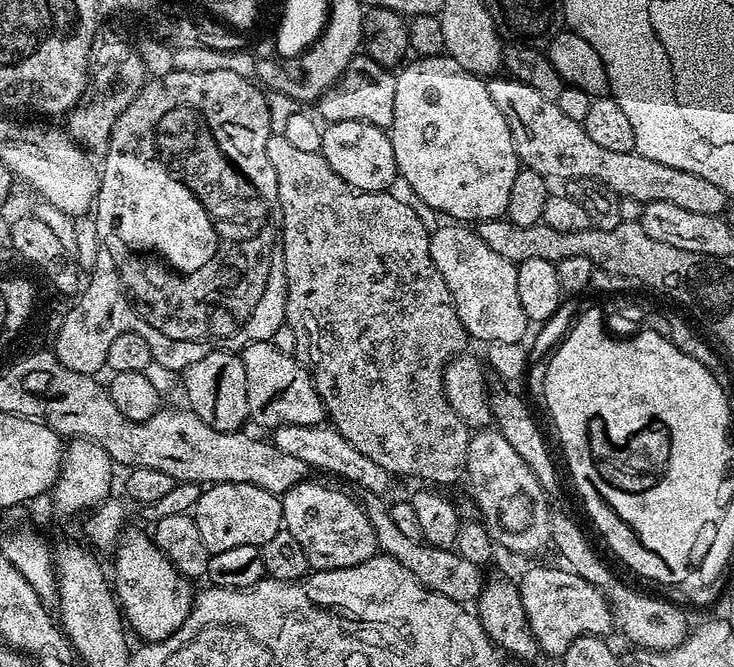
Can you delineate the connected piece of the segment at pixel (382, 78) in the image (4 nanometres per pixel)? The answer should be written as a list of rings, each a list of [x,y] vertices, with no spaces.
[[[367,54],[353,55],[343,75],[319,94],[319,119],[328,124],[365,120],[379,128],[391,129],[392,119],[394,118],[395,85],[396,77],[389,69],[379,65]]]

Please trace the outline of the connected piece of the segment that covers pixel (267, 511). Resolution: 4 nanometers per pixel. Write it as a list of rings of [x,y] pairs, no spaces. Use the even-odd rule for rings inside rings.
[[[213,484],[201,491],[198,502],[194,506],[194,515],[198,534],[202,534],[202,542],[208,547],[209,553],[231,550],[234,546],[263,546],[282,530],[284,523],[284,505],[281,497],[270,494],[253,484]]]

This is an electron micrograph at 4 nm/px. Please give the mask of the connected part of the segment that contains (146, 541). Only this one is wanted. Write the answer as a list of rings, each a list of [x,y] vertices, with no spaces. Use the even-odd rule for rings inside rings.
[[[140,532],[121,535],[115,545],[115,552],[114,596],[127,627],[131,631],[133,628],[144,642],[165,640],[173,636],[178,626],[182,626],[182,622],[186,622],[192,612],[194,591],[188,585],[191,584],[189,577],[177,571],[151,535],[143,536]]]

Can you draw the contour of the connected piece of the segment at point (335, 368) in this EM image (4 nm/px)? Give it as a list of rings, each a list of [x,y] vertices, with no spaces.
[[[273,134],[266,142],[266,158],[270,158],[270,166],[274,166],[274,178],[278,178],[278,202],[280,203],[280,219],[282,221],[282,239],[284,242],[284,273],[288,293],[284,299],[284,319],[287,327],[292,327],[296,340],[302,351],[308,355],[312,380],[322,399],[331,427],[340,432],[342,438],[361,451],[368,458],[384,467],[389,474],[402,472],[408,476],[422,476],[426,480],[434,480],[440,484],[452,484],[461,479],[468,463],[468,441],[470,428],[460,415],[450,406],[444,393],[444,366],[453,356],[463,353],[466,333],[458,318],[452,295],[438,270],[432,265],[430,258],[430,232],[420,221],[420,216],[404,200],[391,196],[391,191],[367,192],[358,190],[348,184],[346,178],[338,178],[334,170],[330,170],[330,162],[319,152],[298,150],[291,142],[286,142],[283,134]]]

